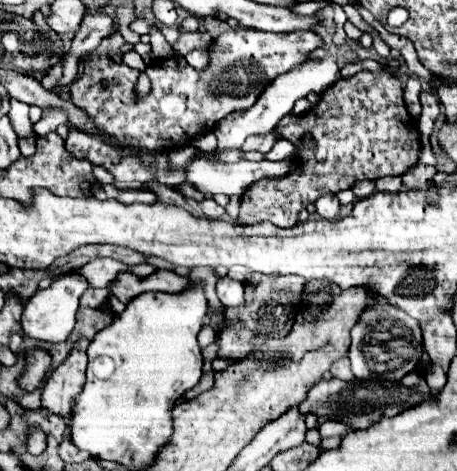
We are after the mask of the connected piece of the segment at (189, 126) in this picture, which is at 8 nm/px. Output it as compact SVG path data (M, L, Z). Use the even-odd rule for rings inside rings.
M236 28L220 34L208 48L210 60L202 70L194 70L182 56L170 56L166 60L154 60L146 66L150 78L150 92L144 98L134 96L138 82L138 70L116 64L110 56L90 52L84 56L84 72L70 86L70 96L76 106L86 110L102 130L118 138L122 148L140 146L144 150L166 150L178 142L192 142L196 135L210 132L230 112L248 110L254 106L262 90L280 74L298 64L300 58L316 48L322 48L324 40L316 32L262 32L252 28ZM100 80L108 80L104 88Z

